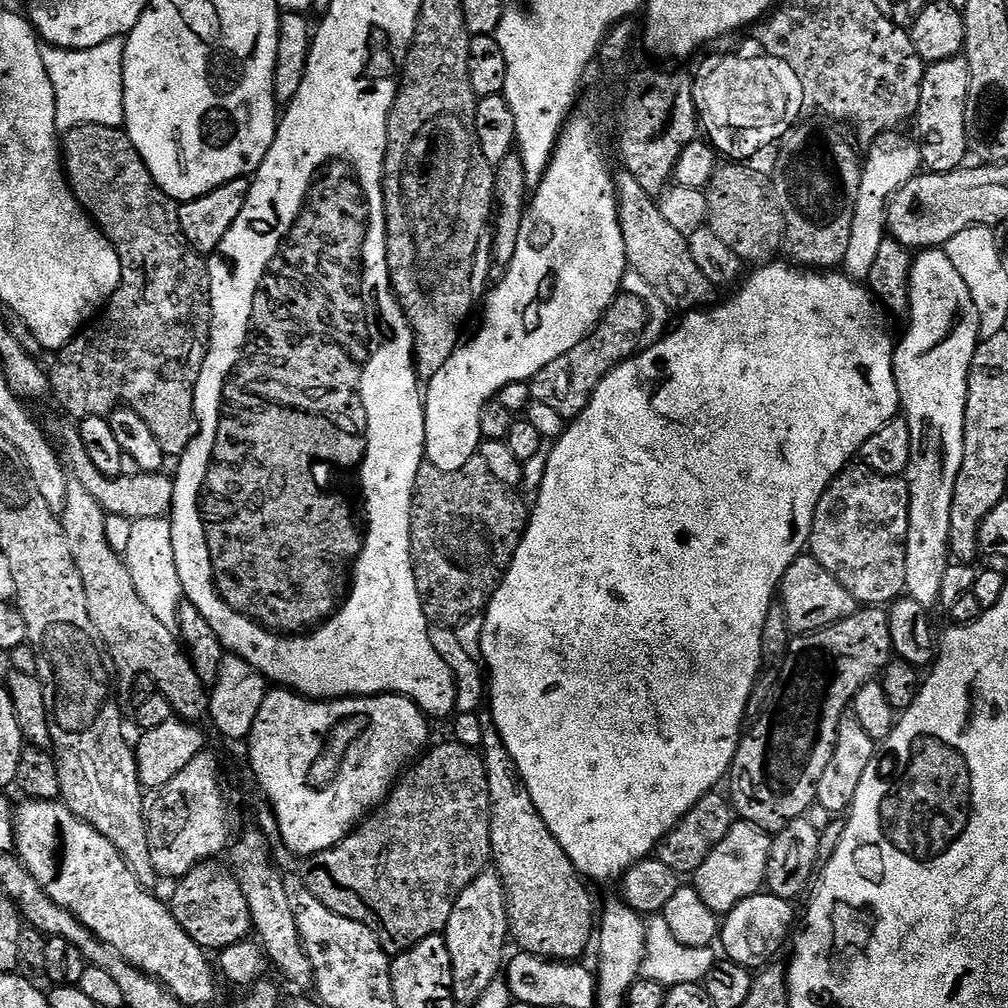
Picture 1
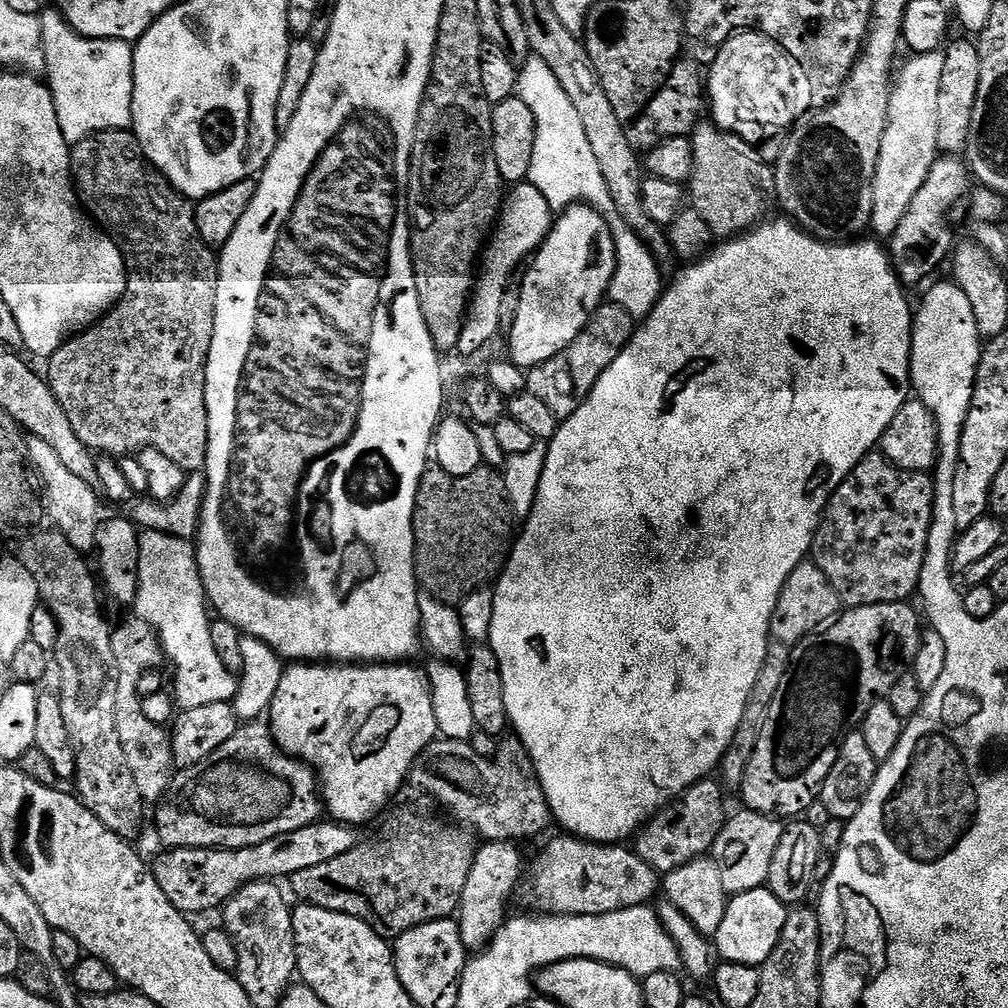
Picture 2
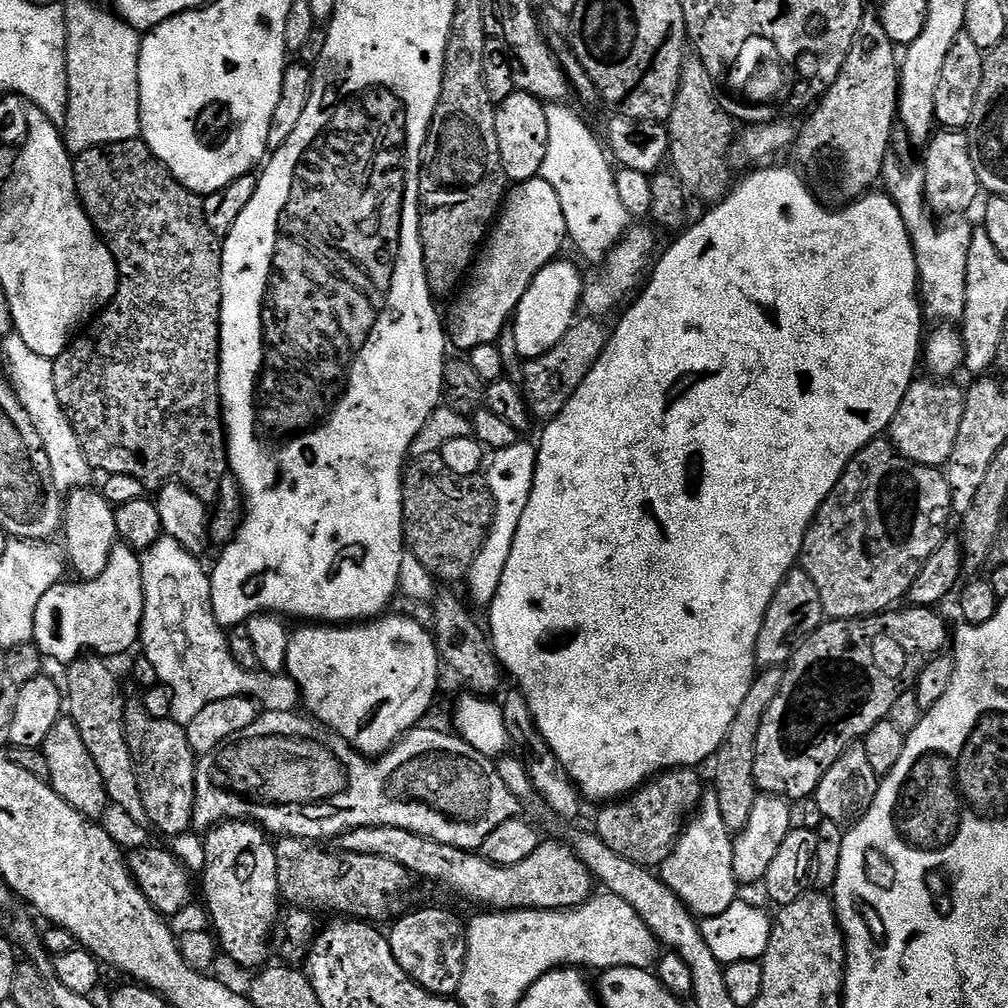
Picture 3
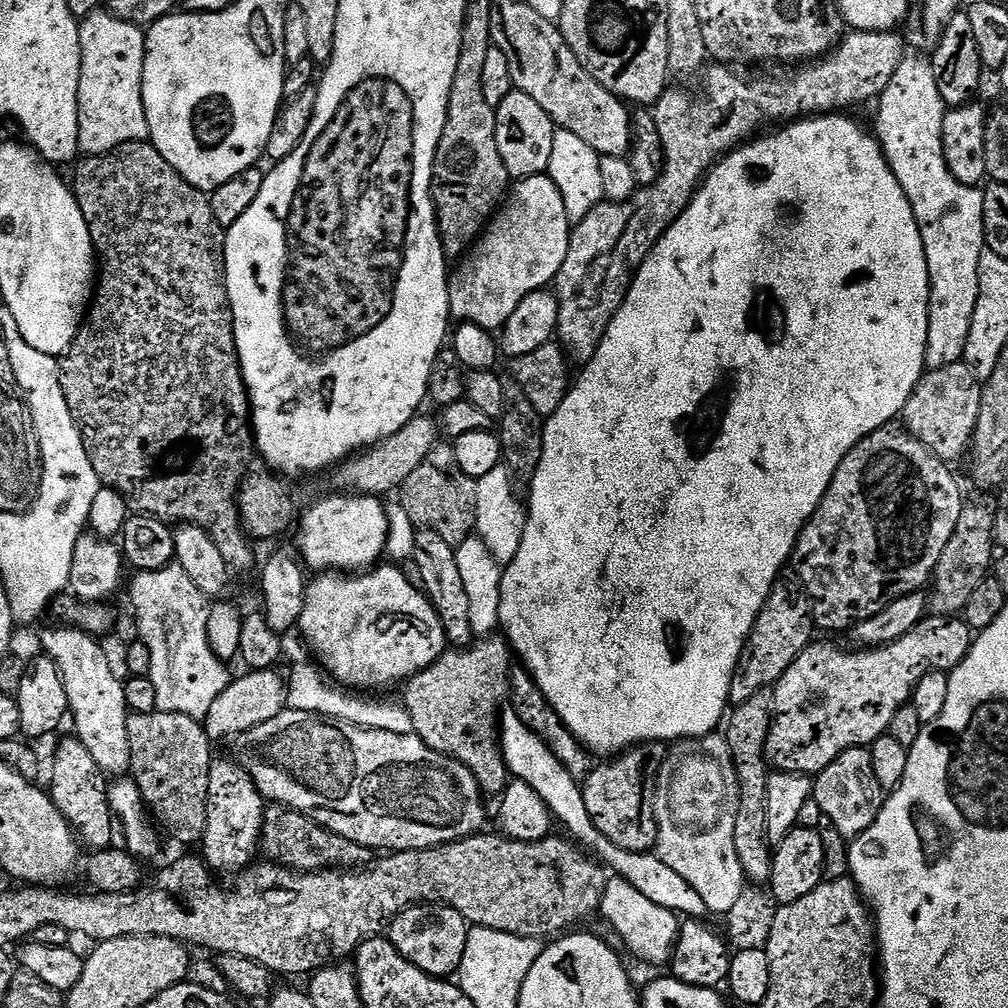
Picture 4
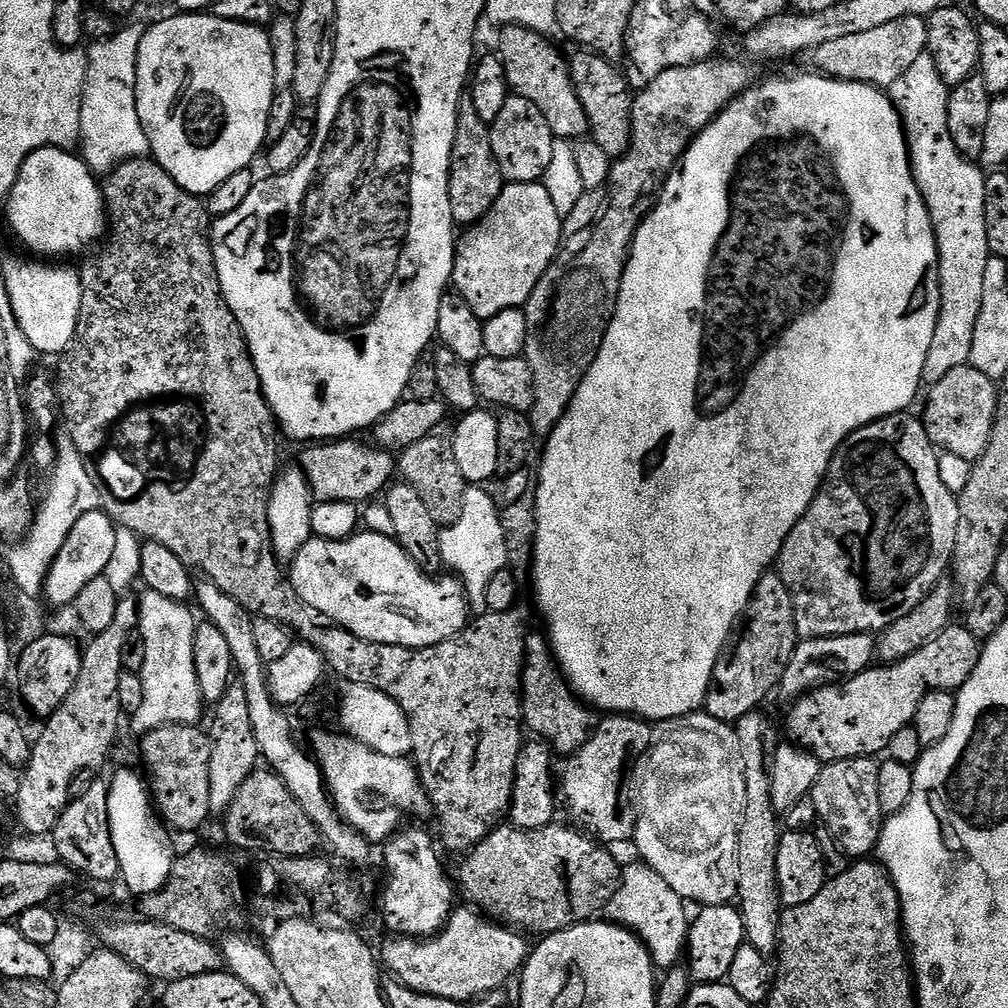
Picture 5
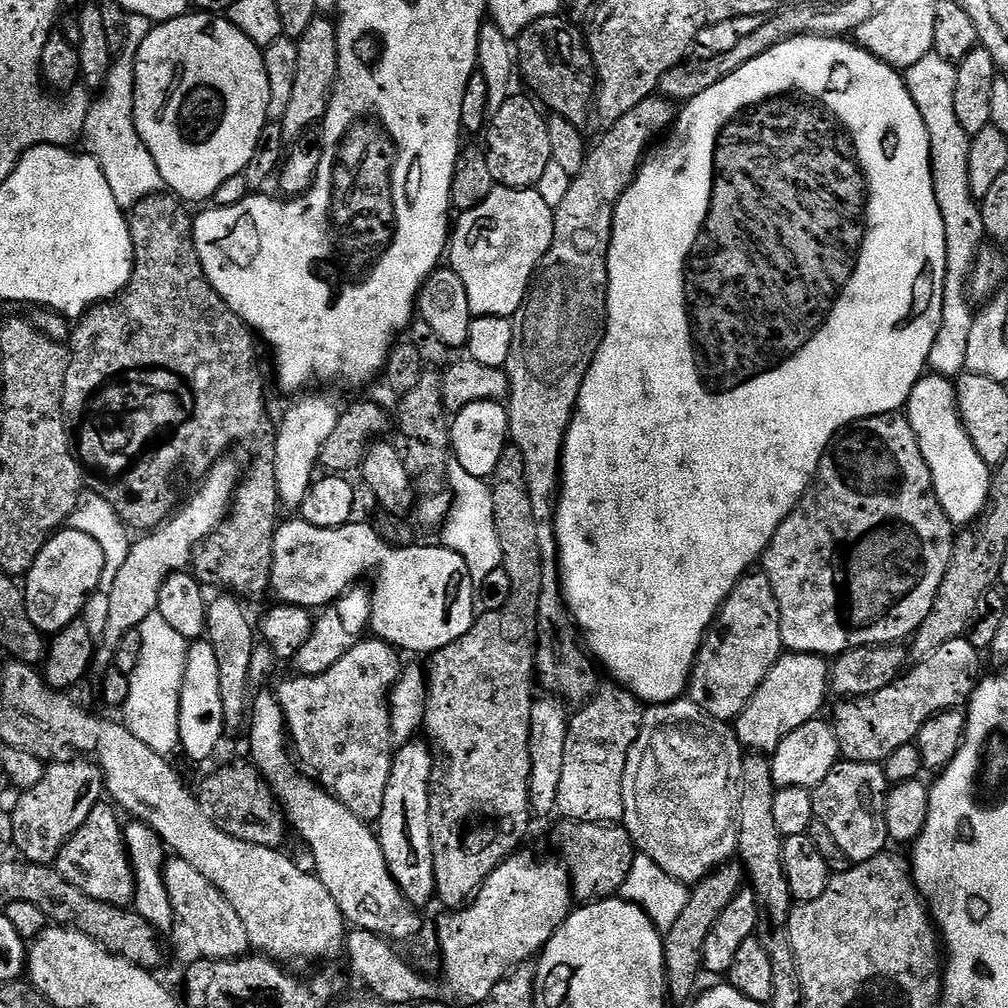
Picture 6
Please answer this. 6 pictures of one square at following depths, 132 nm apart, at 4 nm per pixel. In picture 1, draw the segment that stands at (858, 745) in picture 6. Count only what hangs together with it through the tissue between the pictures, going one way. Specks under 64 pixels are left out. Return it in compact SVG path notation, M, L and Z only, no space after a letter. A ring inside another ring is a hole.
M880 606L861 607L850 618L831 624L821 632L800 634L791 640L775 697L768 711L751 725L752 736L741 739L732 763L730 799L740 820L748 820L765 832L775 834L807 813L816 803L818 782L830 762L830 754L834 754L838 726L851 709L852 699L862 686L875 681L893 658L890 622L887 611Z

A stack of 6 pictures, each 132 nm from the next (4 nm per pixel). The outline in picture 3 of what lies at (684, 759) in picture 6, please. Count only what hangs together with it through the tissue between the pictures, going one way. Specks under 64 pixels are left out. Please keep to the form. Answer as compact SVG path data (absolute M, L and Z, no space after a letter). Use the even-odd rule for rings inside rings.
M705 791L698 811L689 819L670 858L666 858L666 862L658 869L660 879L670 886L670 890L674 890L674 894L678 894L680 901L697 917L720 915L738 899L733 839L726 822L722 822L715 791Z

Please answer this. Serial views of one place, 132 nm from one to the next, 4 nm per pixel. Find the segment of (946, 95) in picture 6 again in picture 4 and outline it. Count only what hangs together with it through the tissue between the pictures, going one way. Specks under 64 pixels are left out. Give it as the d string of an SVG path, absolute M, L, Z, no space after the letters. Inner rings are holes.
M909 51L902 66L890 78L890 86L878 97L880 109L876 112L874 135L884 150L894 178L902 186L912 207L912 213L920 227L928 267L928 345L924 355L927 371L942 370L942 366L954 366L964 359L966 338L970 338L970 322L974 318L974 306L978 302L978 262L986 250L984 243L984 194L979 187L964 184L946 166L946 154L942 146L942 122L946 105L934 78L932 61L926 55Z

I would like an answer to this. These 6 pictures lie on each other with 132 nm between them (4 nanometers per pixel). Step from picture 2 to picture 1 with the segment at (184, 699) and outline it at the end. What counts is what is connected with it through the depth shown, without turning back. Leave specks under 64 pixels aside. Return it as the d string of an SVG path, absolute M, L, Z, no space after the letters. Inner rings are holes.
M163 516L142 518L132 521L132 526L129 548L122 555L130 570L130 576L134 578L134 588L138 590L142 602L146 602L146 606L154 613L154 618L158 618L158 622L166 627L175 629L180 603L186 597L182 582L178 578L178 562L174 560L172 521Z

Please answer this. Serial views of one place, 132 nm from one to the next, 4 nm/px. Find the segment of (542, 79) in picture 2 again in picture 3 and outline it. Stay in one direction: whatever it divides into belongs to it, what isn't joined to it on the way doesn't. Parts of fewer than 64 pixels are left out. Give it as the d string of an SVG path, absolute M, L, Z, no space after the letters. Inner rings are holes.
M560 102L549 103L546 107L548 145L542 179L554 186L554 194L558 194L558 202L562 202L568 240L576 243L577 250L586 259L604 258L628 231L630 217L619 198L617 173L605 145L601 141L599 144L595 134L564 107L568 106Z

